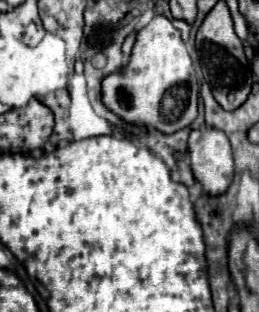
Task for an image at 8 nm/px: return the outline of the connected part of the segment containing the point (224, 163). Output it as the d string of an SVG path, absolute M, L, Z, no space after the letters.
M212 127L190 131L188 155L194 177L208 195L220 195L228 189L234 175L234 163L226 133Z

